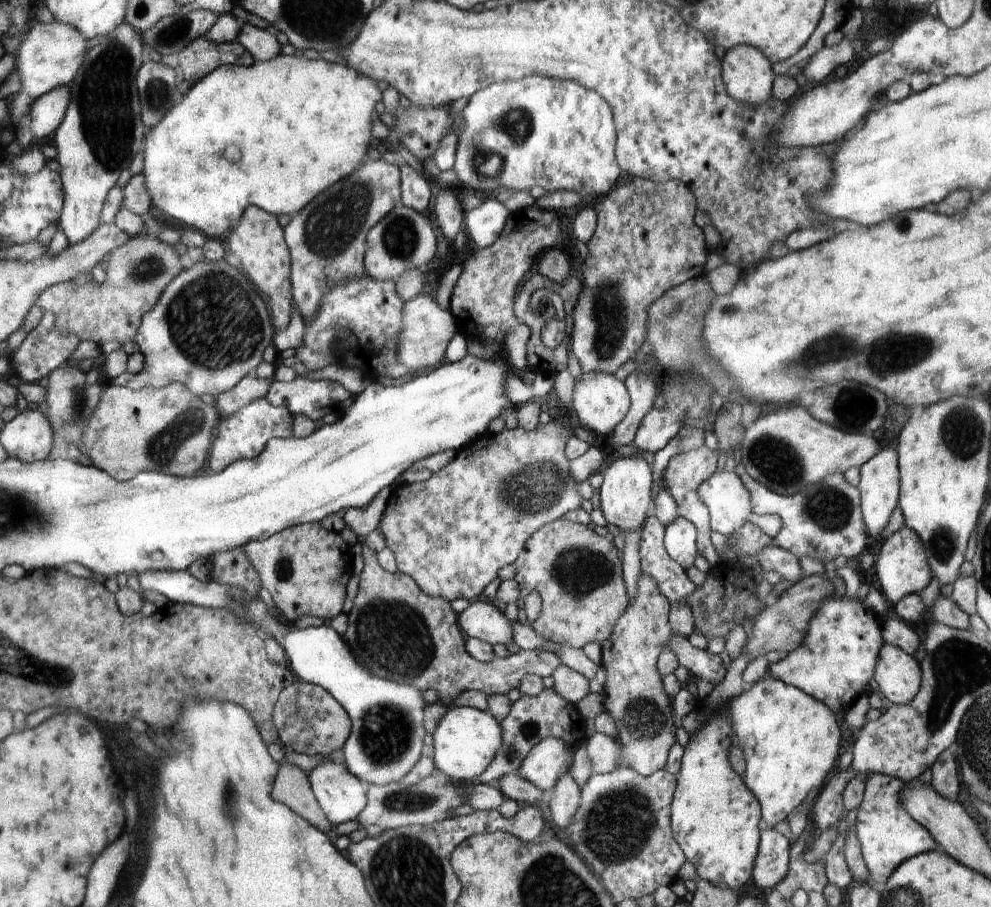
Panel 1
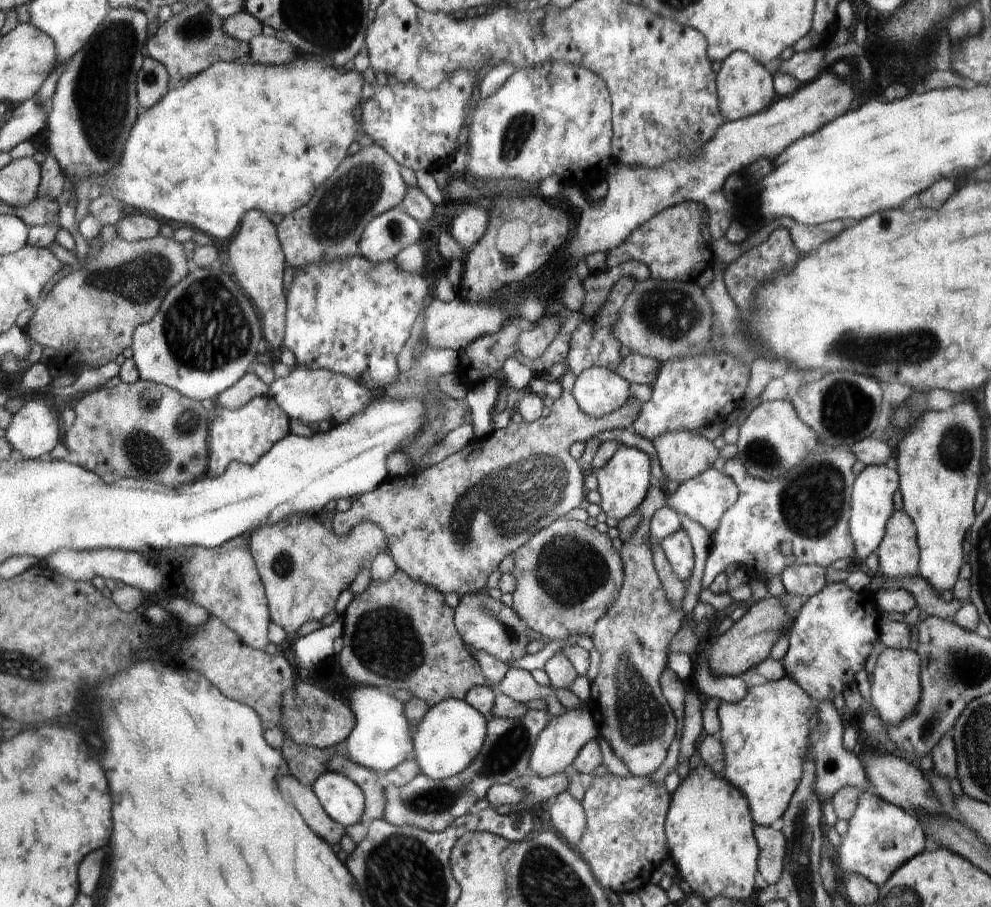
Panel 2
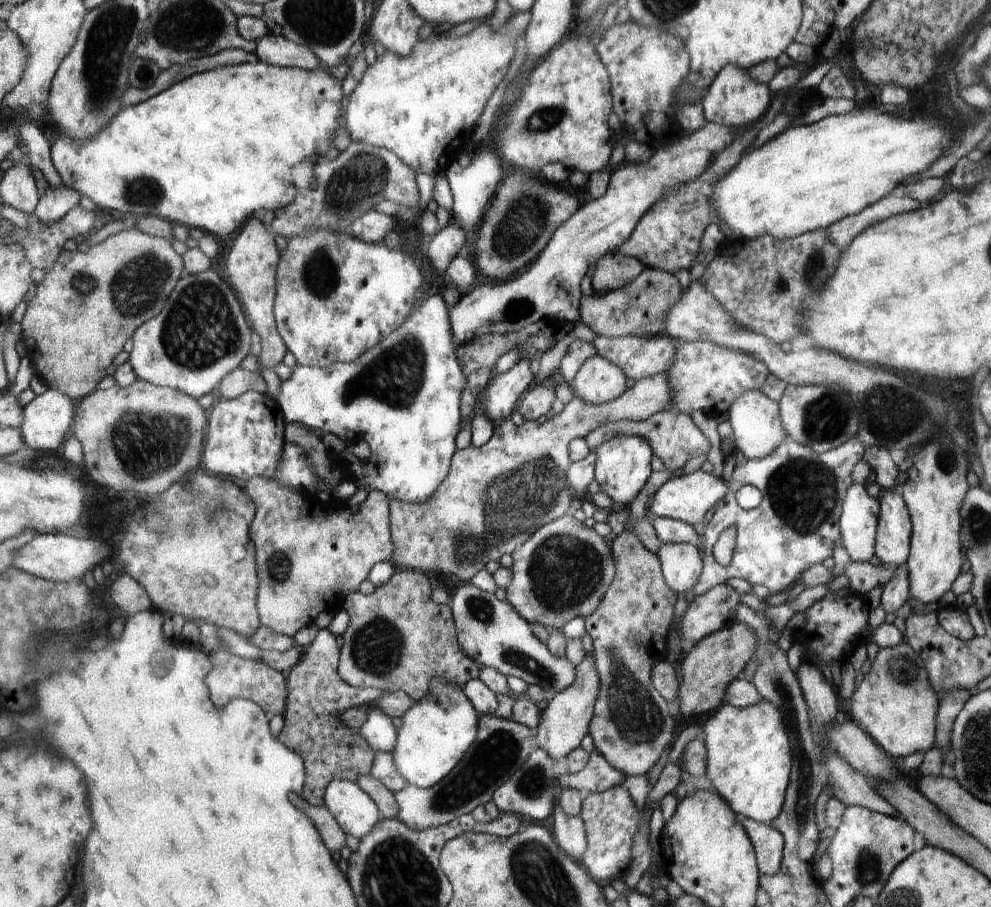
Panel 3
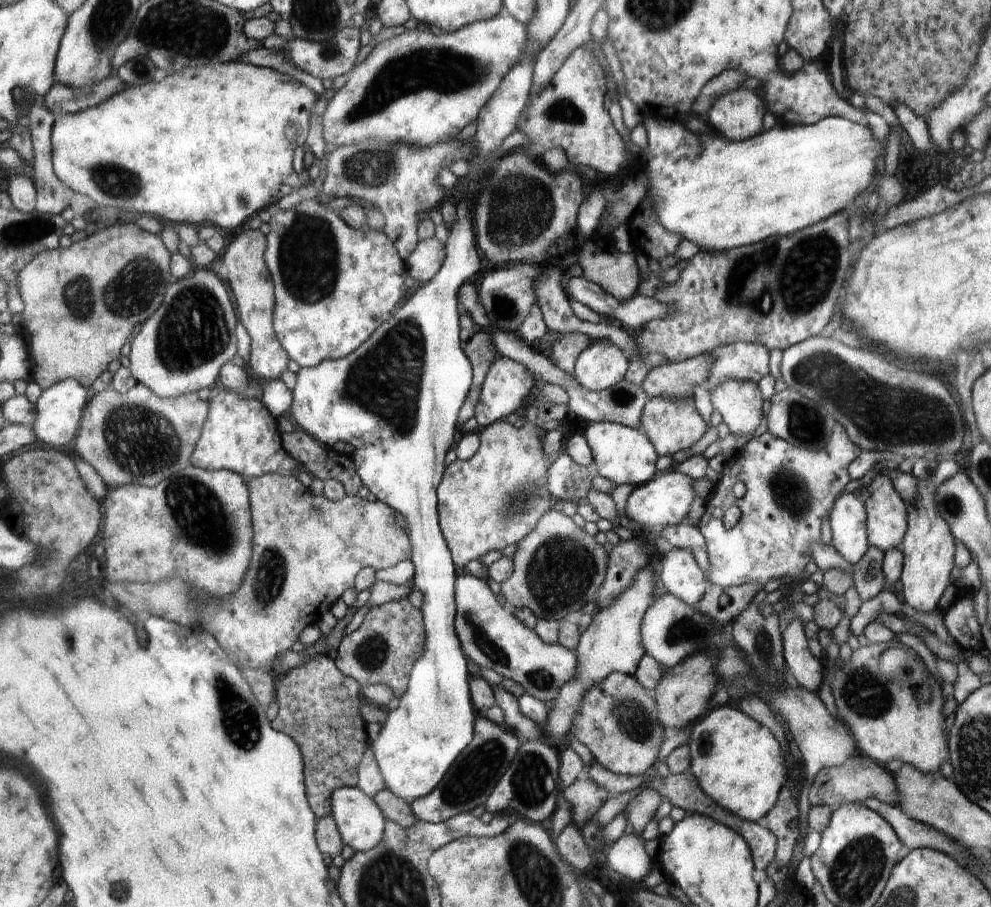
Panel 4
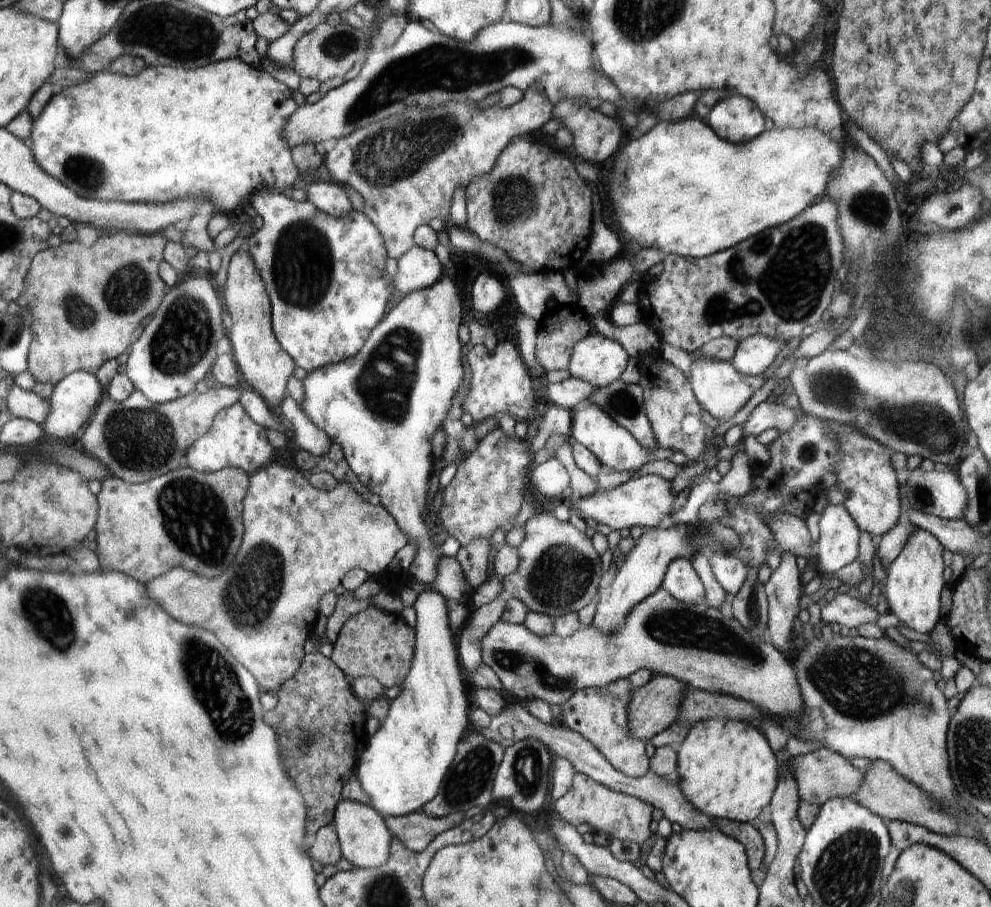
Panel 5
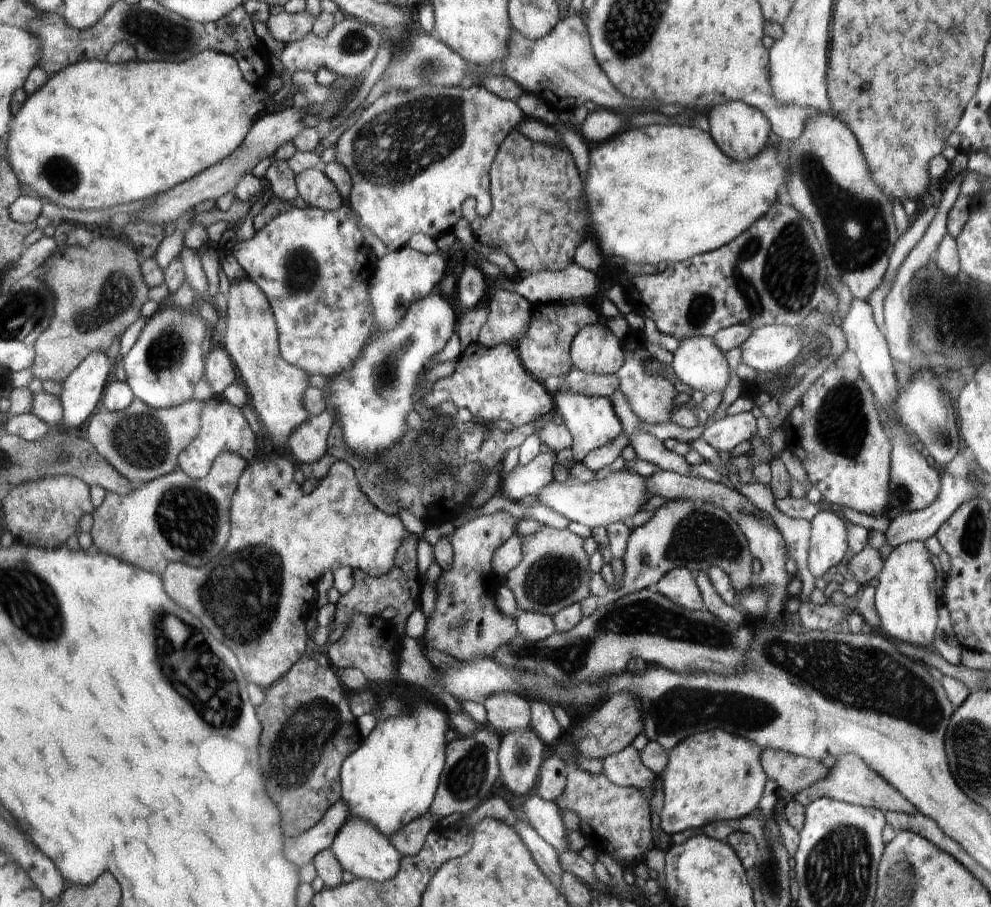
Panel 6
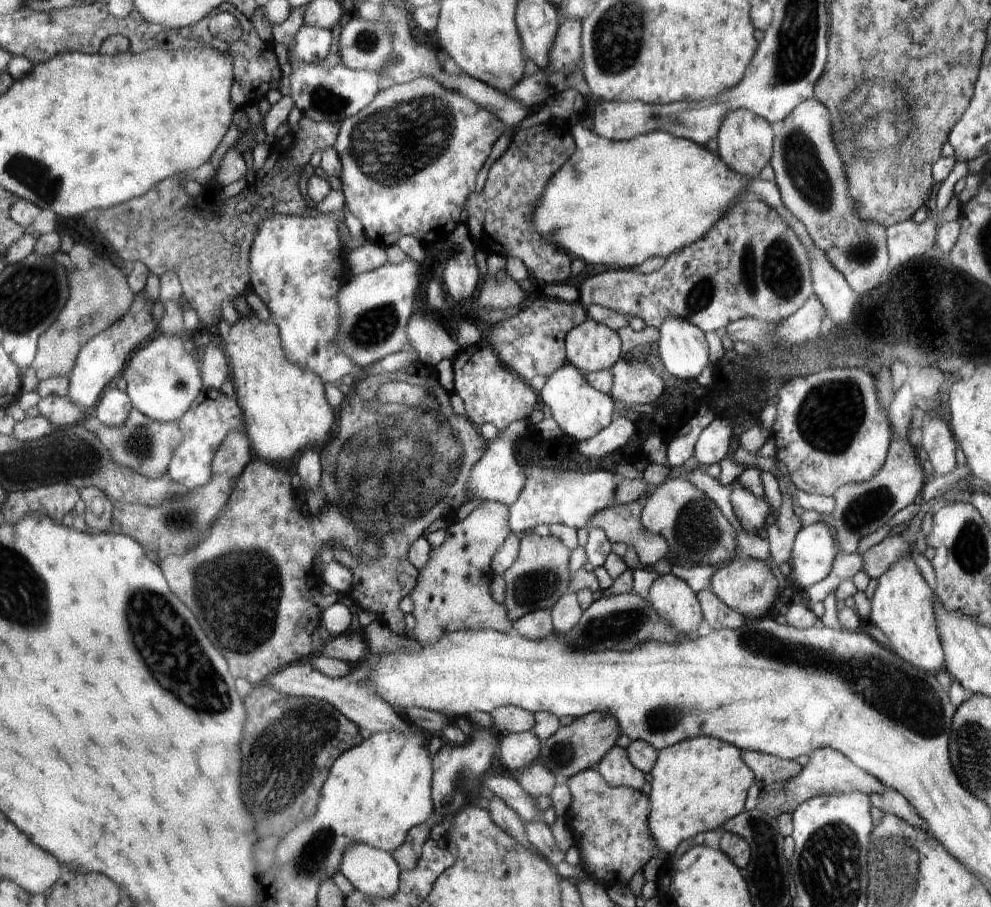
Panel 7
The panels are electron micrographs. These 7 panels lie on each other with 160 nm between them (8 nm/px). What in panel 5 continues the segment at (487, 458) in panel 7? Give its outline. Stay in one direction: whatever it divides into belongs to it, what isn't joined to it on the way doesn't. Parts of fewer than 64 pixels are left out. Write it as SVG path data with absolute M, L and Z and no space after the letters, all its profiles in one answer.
M551 457L532 469L534 471L531 472L530 469L530 483L534 484L536 492L544 496L552 499L569 487L568 471L556 457Z

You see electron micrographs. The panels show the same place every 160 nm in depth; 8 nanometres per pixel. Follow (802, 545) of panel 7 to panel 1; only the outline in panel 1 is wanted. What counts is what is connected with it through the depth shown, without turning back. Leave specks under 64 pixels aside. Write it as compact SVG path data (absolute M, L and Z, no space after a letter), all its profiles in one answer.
M884 448L860 467L860 483L857 487L861 493L861 513L870 536L878 536L884 530L892 510L898 506L898 496L901 496L899 464L897 449Z

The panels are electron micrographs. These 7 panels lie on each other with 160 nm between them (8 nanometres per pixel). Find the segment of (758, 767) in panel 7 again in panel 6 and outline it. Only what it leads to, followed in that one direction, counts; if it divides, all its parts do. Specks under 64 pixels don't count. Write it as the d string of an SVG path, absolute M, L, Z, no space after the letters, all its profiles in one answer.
M763 749L761 764L770 780L776 781L781 793L787 796L828 778L830 772L818 760L802 758L784 750Z

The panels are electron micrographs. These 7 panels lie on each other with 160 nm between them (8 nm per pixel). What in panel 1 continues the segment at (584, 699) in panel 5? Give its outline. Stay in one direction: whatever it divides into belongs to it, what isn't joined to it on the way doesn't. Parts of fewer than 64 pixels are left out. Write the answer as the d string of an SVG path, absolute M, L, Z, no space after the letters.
M642 573L637 582L636 596L629 602L625 614L617 620L613 634L601 645L601 662L607 674L606 687L602 693L604 711L614 717L618 727L619 736L617 738L623 748L621 750L622 758L627 765L641 773L642 776L652 775L653 772L660 771L661 768L667 766L668 750L676 742L676 738L674 738L676 726L672 720L672 710L670 710L664 682L662 682L658 670L658 660L664 650L668 648L669 640L674 634L674 630L669 624L669 605L669 600L661 595L656 581L650 575Z

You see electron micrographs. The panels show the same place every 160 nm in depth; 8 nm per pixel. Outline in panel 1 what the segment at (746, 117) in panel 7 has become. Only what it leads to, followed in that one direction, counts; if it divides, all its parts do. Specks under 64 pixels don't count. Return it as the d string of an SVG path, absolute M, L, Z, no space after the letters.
M738 45L722 53L722 76L729 95L753 107L768 102L775 73L769 57L750 45Z

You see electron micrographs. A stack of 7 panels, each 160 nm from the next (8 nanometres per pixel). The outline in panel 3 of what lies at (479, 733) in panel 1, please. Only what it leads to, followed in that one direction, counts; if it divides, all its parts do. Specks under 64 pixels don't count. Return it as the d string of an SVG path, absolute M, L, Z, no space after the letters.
M433 679L429 695L420 703L414 703L401 718L398 744L392 752L399 775L423 789L440 783L476 740L480 715L476 711L464 689L446 680Z

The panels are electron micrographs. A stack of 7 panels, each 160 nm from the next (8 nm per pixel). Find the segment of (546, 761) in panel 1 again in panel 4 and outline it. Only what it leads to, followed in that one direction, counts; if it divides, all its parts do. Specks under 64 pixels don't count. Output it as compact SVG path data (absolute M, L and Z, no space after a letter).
M653 550L649 566L635 576L633 585L607 609L598 610L588 629L579 636L579 643L575 650L576 679L562 686L560 694L553 702L554 708L550 711L549 723L546 723L543 728L543 734L548 734L556 746L562 746L566 742L566 737L574 726L575 718L579 715L583 698L593 686L602 682L614 671L634 675L640 666L642 658L646 655L641 637L642 621L651 605L650 600L653 598L654 586L656 586L656 572L661 560L662 557Z

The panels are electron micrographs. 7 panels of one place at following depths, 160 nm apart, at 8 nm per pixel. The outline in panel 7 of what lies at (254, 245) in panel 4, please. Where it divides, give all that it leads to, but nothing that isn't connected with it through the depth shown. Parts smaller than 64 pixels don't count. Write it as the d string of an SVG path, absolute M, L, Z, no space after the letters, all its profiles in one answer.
M253 310L252 313L253 317L240 316L237 323L230 326L230 332L220 340L220 344L222 349L228 352L227 357L232 364L235 393L244 413L245 432L248 434L250 444L254 445L258 456L267 462L284 458L288 460L296 452L300 452L300 446L304 448L306 444L320 444L326 432L334 426L334 414L326 400L324 381L321 377L290 361L282 346L277 324L272 319L260 320Z

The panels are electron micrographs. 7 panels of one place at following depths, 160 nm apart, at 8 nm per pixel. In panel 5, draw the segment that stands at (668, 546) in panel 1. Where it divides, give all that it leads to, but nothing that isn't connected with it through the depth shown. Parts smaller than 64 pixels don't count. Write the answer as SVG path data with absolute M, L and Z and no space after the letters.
M687 558L673 560L664 578L664 588L679 601L704 603L705 585Z

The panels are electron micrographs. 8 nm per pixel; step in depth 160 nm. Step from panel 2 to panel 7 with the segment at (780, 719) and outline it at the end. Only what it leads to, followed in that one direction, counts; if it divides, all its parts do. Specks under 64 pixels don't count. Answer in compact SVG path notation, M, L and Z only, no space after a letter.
M709 736L686 739L659 751L654 768L650 772L653 776L650 794L650 802L653 804L653 810L650 811L650 830L658 840L660 856L663 859L667 861L682 840L688 840L698 832L716 830L718 826L740 815L744 810L746 792L755 780L753 769L745 763L741 754L742 750L737 746Z

